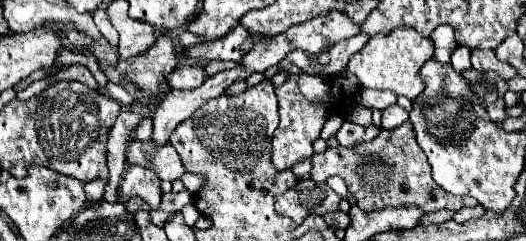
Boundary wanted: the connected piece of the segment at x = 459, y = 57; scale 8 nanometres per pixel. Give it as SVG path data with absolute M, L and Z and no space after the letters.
M457 47L455 51L453 51L453 55L451 55L451 65L459 71L459 73L463 73L465 69L469 69L471 67L471 49L469 47Z

